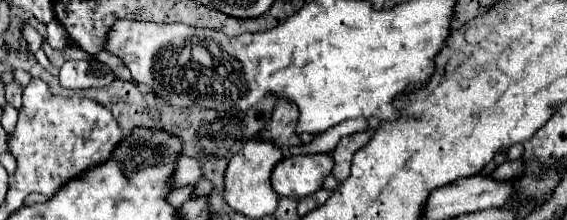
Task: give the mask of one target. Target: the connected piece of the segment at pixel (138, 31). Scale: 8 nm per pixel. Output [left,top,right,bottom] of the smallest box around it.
[105,19,201,89]

